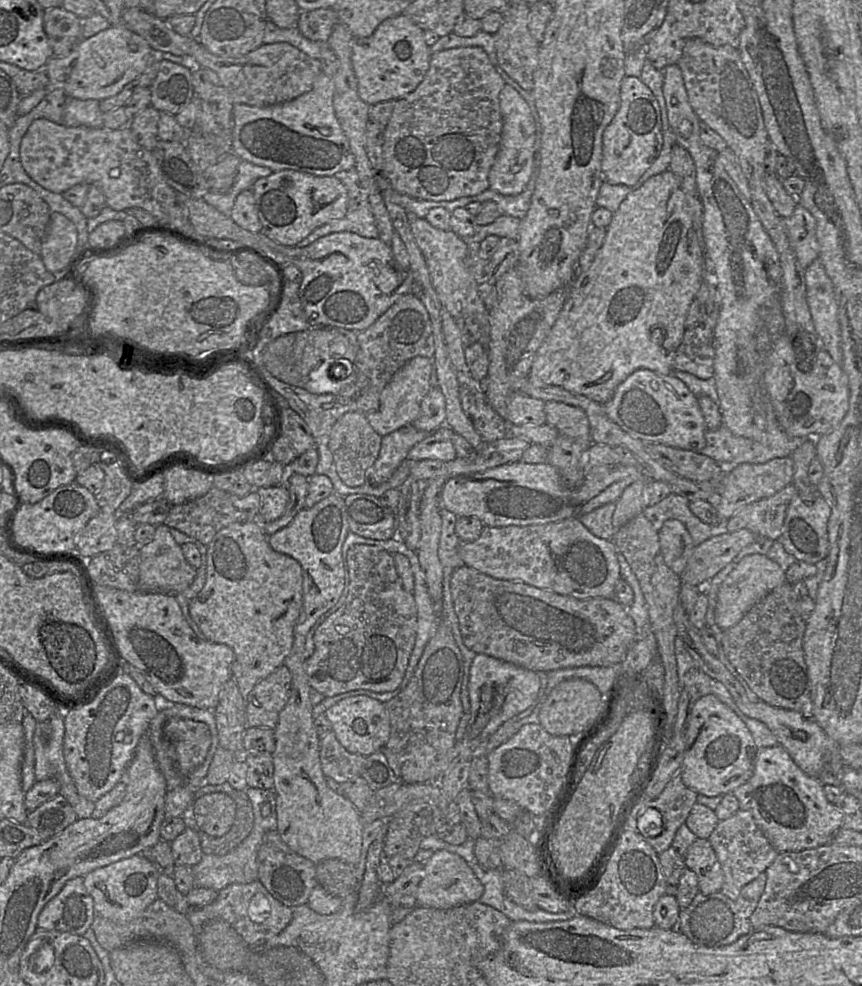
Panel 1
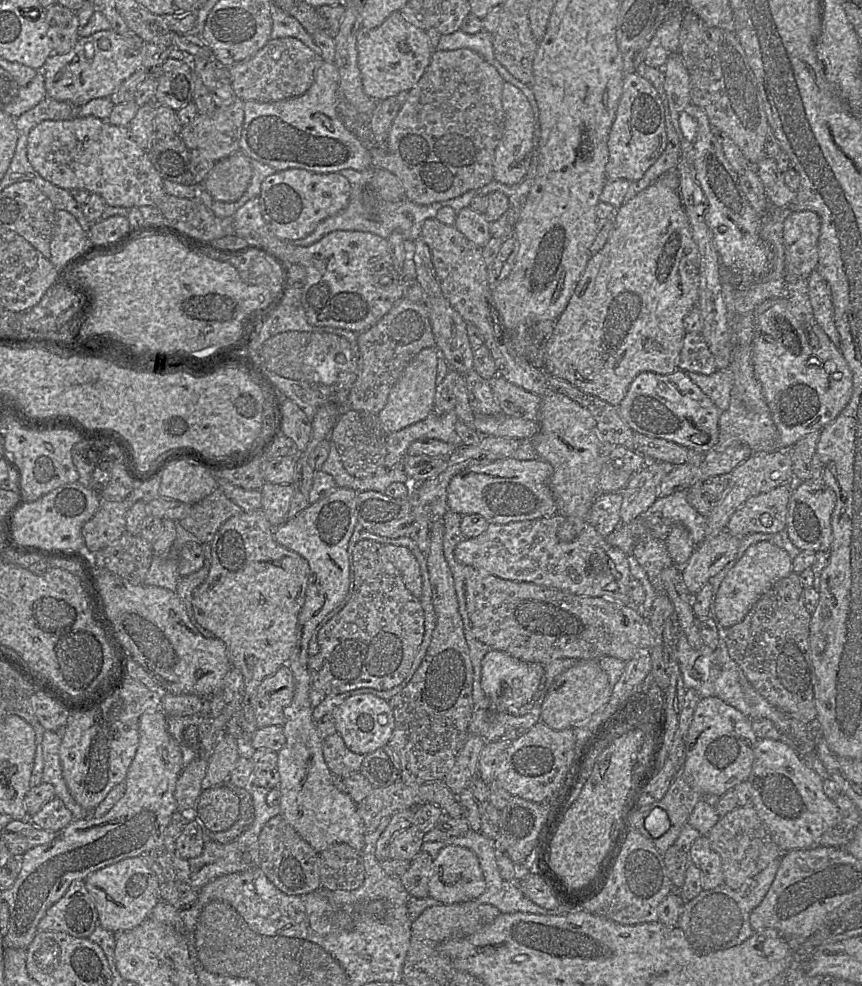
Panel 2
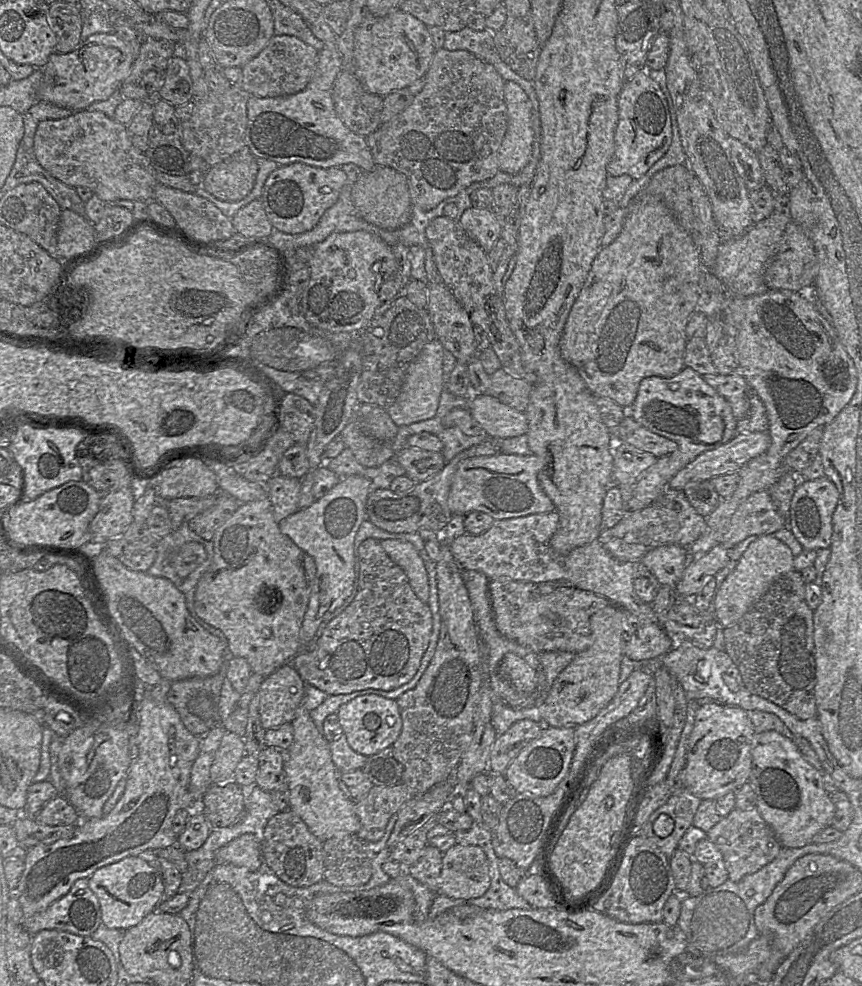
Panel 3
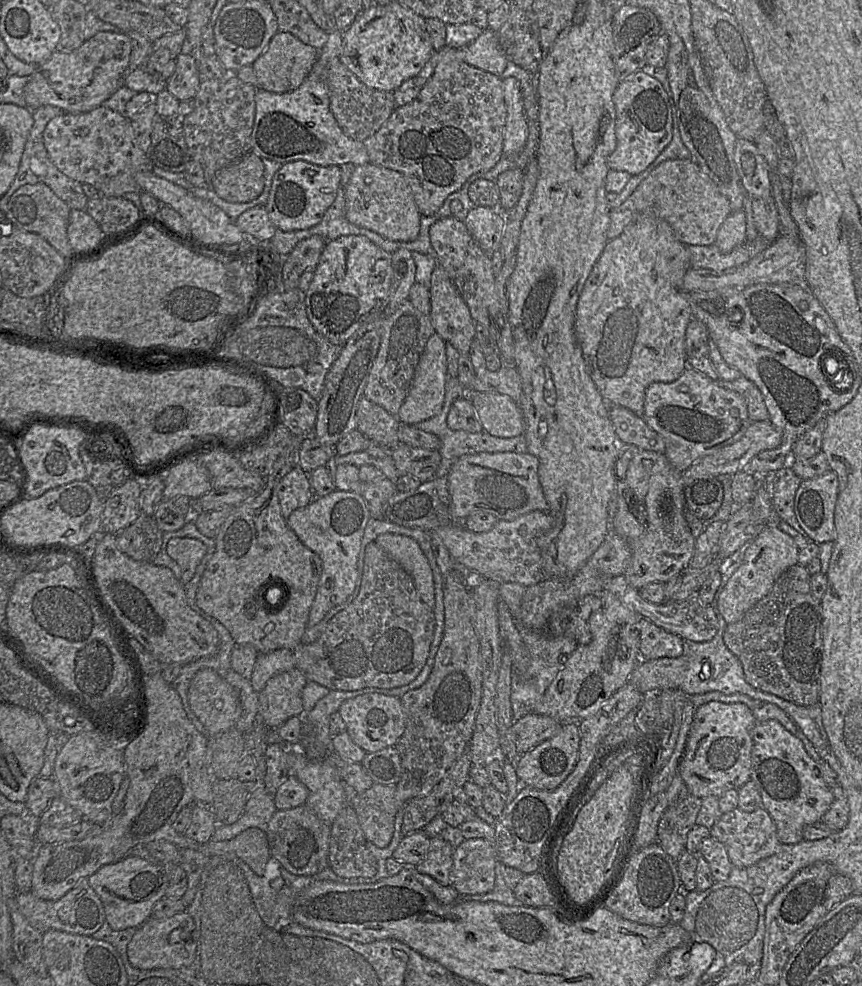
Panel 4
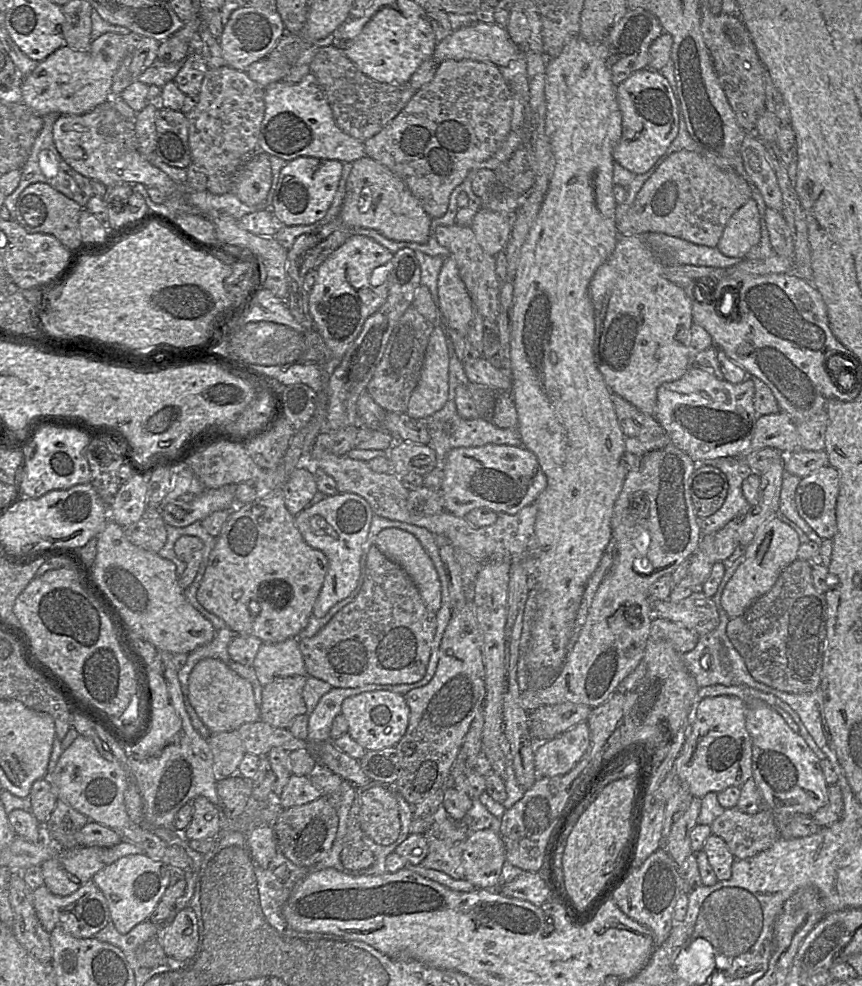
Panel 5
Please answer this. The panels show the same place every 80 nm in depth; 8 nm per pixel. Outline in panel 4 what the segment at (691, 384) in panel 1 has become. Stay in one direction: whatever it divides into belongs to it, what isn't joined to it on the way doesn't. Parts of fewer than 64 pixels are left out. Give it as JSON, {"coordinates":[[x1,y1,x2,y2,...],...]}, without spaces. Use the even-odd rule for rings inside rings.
{"coordinates":[[744,376,732,381,717,380,723,387,740,394,746,401,749,422,768,421,764,398,757,386]]}

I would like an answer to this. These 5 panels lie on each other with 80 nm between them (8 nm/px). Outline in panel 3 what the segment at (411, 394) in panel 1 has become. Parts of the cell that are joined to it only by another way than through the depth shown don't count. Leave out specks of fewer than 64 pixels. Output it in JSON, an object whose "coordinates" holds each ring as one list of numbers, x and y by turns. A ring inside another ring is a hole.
{"coordinates":[[438,339,427,343,417,358,411,363,401,392,395,402,386,409,393,422,402,426,425,421,435,416,440,396,444,389,443,382,444,348]]}

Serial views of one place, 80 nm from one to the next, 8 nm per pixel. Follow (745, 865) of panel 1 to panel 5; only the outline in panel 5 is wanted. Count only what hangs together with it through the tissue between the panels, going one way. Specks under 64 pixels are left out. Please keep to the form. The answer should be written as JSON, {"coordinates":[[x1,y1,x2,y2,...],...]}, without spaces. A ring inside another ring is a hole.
{"coordinates":[[737,807,728,808,710,825,711,833,722,838,736,859,746,859,769,849,779,837,773,814,762,807,756,814,747,814]]}

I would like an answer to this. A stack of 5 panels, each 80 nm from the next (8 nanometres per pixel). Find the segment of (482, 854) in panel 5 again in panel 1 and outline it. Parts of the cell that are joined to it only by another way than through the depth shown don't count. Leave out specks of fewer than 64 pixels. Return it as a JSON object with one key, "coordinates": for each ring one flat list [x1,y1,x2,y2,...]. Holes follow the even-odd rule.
{"coordinates":[[445,849,434,852,425,862,424,871,424,877,417,890,417,906,435,909,454,908,477,901,484,892,483,884,467,862,458,854]]}

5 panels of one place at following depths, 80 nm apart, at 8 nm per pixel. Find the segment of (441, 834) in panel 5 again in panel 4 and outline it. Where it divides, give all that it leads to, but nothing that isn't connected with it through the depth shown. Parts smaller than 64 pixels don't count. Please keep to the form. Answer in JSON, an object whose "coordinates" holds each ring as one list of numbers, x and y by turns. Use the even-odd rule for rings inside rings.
{"coordinates":[[440,835,430,839,426,857,416,866,416,871,427,874,443,886,451,885,451,870,455,848]]}

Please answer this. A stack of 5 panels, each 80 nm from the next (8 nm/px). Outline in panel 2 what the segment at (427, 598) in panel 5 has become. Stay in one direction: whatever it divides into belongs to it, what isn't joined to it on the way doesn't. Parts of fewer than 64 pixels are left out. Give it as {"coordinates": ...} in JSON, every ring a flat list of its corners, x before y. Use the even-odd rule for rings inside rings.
{"coordinates":[[386,545,384,551,400,572,407,590,417,599,422,594,422,576,414,555,405,547]]}

